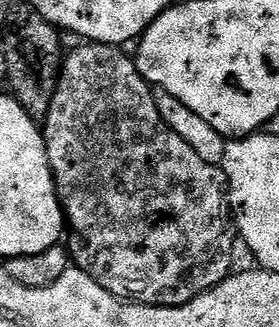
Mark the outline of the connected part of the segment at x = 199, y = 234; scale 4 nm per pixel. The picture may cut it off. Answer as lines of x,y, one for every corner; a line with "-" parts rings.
84,42
67,53
64,57
64,66
60,69
60,81
52,99
48,116
42,122
44,145
48,161
52,167
52,177
56,180
56,192
60,196
60,203
66,213
67,223
72,224
72,244
70,256
75,267
81,268
98,286
114,294
119,300
127,300
133,304
157,304
158,306
182,306
194,298
198,298
206,290
218,286
233,271
232,251
238,245
238,229
232,210
228,176
223,167
206,162
186,138
178,138
168,129
168,124
158,114
156,93
152,85
145,82
138,70
135,59
128,56
123,47
110,44
94,44

